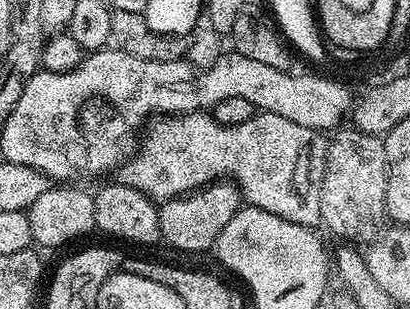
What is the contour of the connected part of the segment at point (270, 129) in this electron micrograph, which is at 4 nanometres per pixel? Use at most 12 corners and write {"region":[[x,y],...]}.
{"region":[[256,111],[168,115],[119,184],[165,203],[231,179],[251,208],[321,224],[329,138]]}

